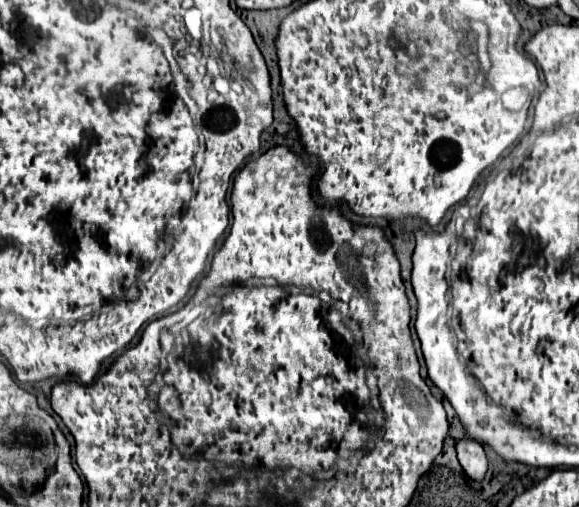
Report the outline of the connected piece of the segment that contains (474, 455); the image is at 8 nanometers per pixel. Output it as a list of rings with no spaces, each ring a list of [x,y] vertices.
[[[462,438],[462,440],[458,440],[456,450],[458,450],[458,462],[464,468],[466,476],[470,480],[482,482],[488,472],[488,460],[486,460],[484,448],[470,438]]]

